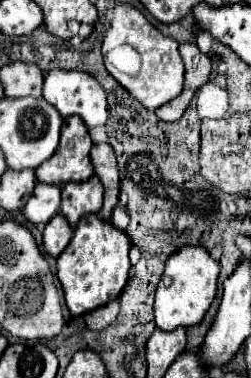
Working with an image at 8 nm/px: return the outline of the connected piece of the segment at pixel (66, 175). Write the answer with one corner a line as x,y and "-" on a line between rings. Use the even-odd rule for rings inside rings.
78,117
64,119
58,151
36,169
36,181
66,185
90,179
94,175
94,167
88,157
90,149
92,149
92,139
82,119

